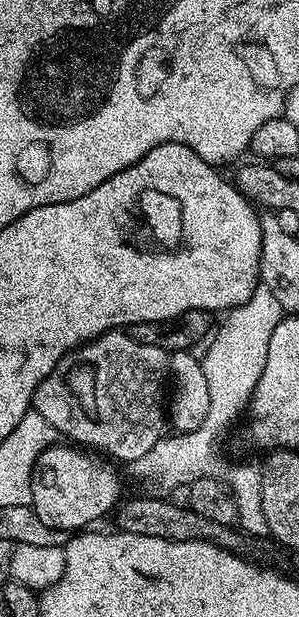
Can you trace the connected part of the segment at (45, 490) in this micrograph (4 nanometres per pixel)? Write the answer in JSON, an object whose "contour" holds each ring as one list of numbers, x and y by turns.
{"contour":[[60,445,47,446,38,456,32,473,31,507,42,524,55,530,80,532,87,527,84,526,87,522,96,522,103,514,111,515,117,509,122,498,120,478,107,466,107,461,75,445]]}

